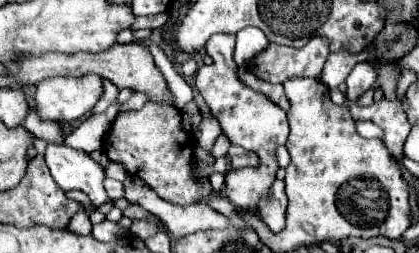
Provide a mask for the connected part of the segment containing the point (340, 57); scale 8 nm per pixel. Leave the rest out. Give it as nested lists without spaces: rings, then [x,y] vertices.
[[[345,52],[345,54],[331,54],[327,58],[327,64],[321,72],[321,80],[329,86],[329,88],[337,88],[341,82],[345,82],[345,78],[349,76],[349,72],[355,68],[355,64],[361,62],[361,56],[359,54],[353,54],[353,52]]]

